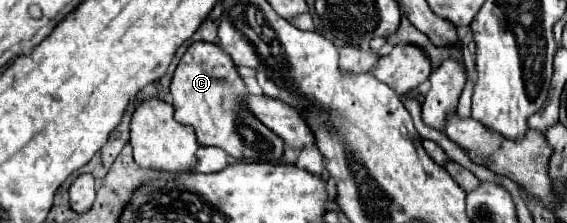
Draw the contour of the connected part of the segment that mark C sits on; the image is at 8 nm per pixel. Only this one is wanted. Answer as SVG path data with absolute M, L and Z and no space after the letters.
M195 41L189 45L171 81L175 119L183 125L195 127L201 145L221 147L239 161L255 159L277 163L283 155L285 143L245 107L243 99L247 93L247 85L237 73L237 65L231 57L221 49L221 45L207 41Z

